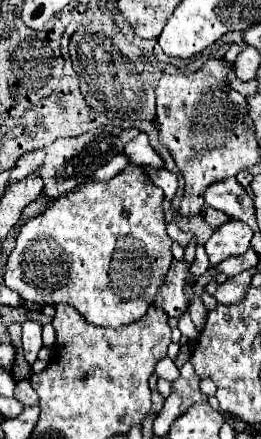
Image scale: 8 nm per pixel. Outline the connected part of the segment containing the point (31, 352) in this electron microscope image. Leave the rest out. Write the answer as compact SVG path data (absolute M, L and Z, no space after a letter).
M24 321L22 323L22 347L24 347L26 361L32 365L38 357L38 351L44 347L40 321Z

